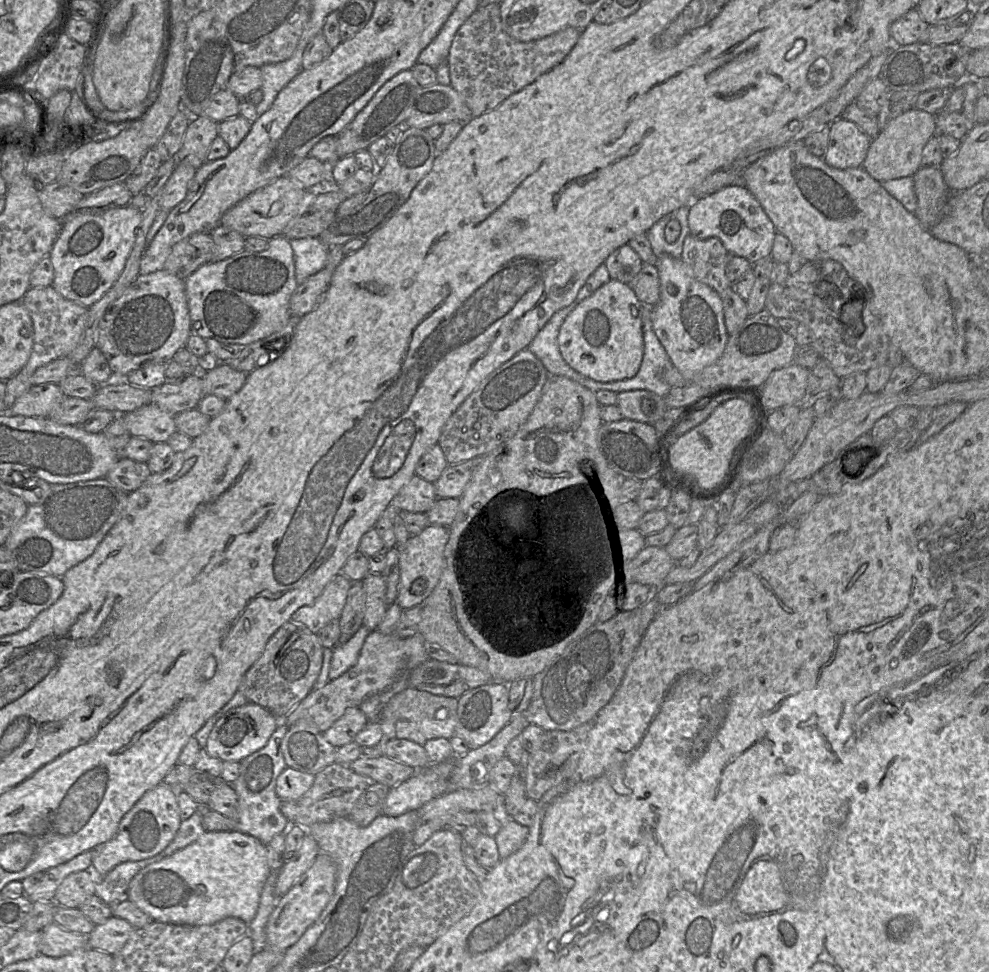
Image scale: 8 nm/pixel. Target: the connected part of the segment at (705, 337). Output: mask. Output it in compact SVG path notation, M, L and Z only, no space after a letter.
M661 255L654 258L653 264L658 270L660 296L652 307L652 329L673 366L691 382L698 372L716 362L724 352L728 333L723 304L719 294L696 280L681 259Z

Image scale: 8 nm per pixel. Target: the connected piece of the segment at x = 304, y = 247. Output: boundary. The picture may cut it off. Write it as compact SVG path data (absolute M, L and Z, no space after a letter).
M319 237L288 240L294 254L295 277L298 285L326 267L329 246Z

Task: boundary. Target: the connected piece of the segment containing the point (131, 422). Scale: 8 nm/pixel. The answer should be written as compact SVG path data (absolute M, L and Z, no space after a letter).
M147 404L117 417L121 418L132 437L145 438L152 443L167 442L177 431L174 415L155 404Z

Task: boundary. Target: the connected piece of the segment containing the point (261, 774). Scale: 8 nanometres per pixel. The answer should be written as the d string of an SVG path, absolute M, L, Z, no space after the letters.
M279 722L267 744L239 762L239 776L230 784L238 797L237 817L233 819L232 831L253 836L265 845L276 835L285 834L290 827L289 821L280 810L281 799L276 794L277 777L286 768L282 743L287 730L288 727L283 722Z

